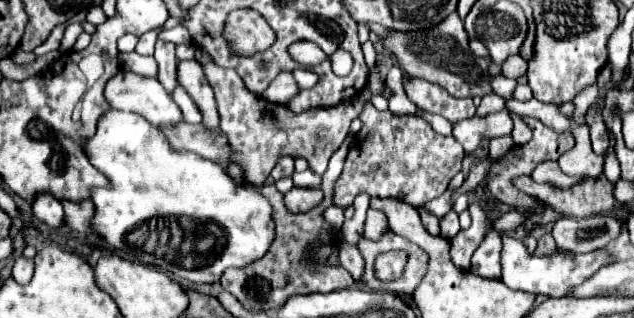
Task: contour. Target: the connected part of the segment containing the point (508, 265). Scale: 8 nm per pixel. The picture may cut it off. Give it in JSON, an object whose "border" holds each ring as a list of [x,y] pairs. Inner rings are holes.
{"border":[[[506,236],[504,246],[502,246],[502,282],[514,290],[562,298],[562,296],[570,296],[572,290],[582,286],[600,268],[610,266],[614,262],[616,258],[612,256],[610,250],[596,250],[582,256],[572,256],[572,254],[562,254],[562,252],[554,252],[548,256],[534,256],[526,250],[522,240]]]}

